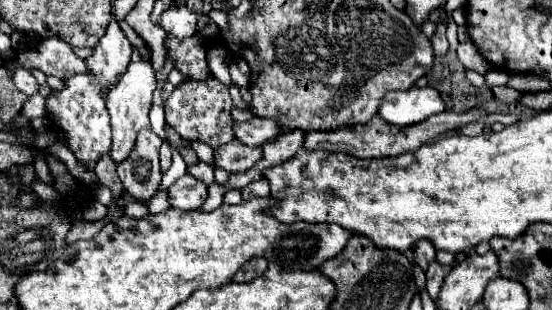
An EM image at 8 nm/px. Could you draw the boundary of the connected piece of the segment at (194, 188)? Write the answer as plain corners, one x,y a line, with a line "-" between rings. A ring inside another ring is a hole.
184,174
182,178
178,178
168,188
170,208
178,208
178,210
198,210
198,206
202,206
202,202
206,200
206,192
208,192
208,186
206,184
198,182
190,174

